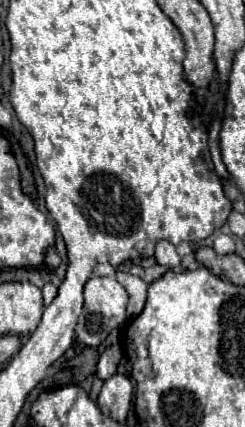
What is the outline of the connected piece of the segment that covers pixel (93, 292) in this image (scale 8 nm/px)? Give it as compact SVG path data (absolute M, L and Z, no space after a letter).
M90 277L84 285L84 311L76 325L76 339L98 347L126 317L128 293L114 277Z

